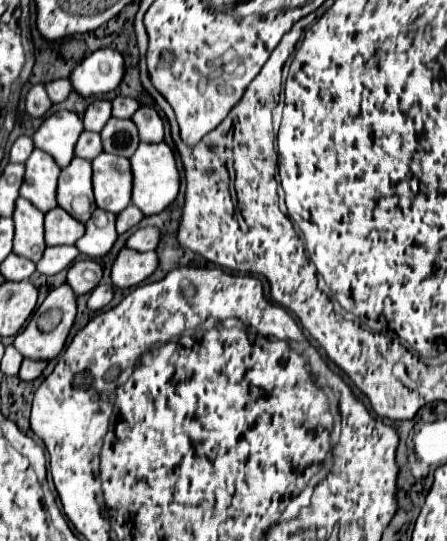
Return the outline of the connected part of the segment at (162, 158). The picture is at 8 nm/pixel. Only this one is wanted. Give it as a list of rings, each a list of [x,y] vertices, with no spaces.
[[[141,143],[135,155],[131,157],[135,189],[133,189],[133,203],[143,209],[145,215],[155,215],[167,209],[179,195],[181,175],[177,169],[175,153],[167,143]]]

